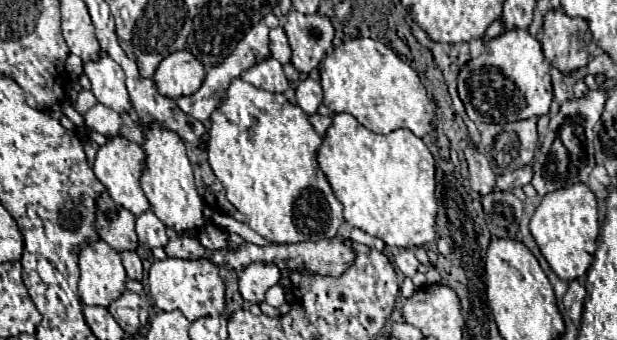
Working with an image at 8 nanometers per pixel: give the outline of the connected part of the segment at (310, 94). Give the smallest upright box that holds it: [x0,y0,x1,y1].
[296,79,322,115]

